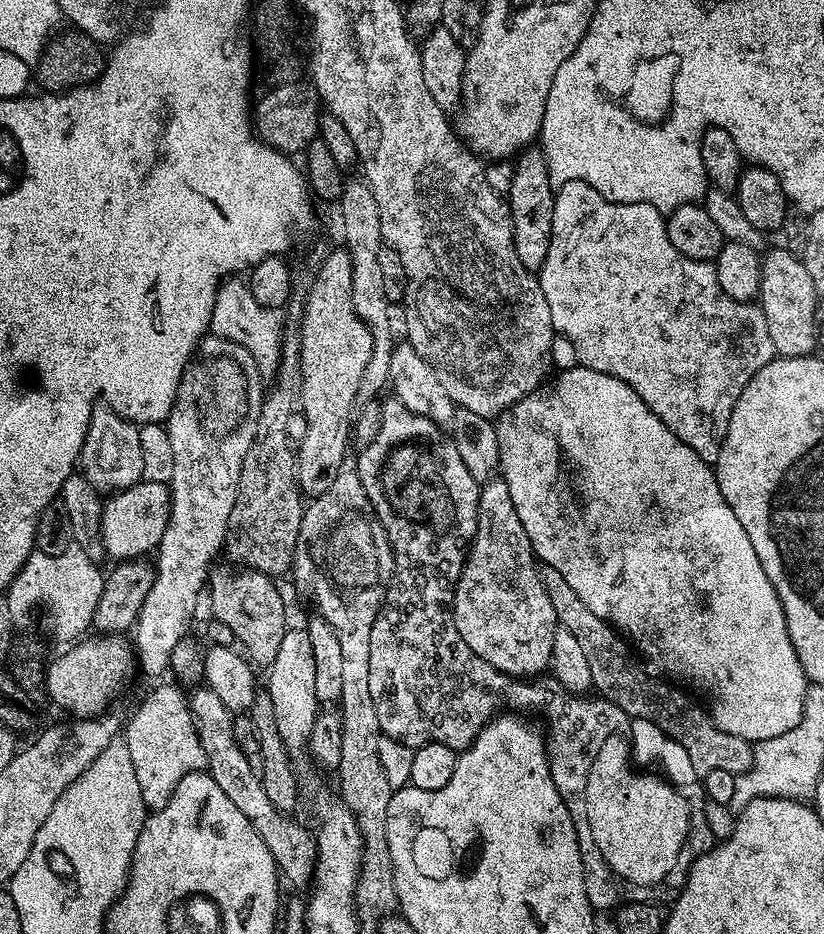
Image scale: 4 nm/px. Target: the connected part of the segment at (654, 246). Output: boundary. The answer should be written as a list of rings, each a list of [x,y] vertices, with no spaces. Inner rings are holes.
[[[571,180],[559,185],[555,194],[554,230],[550,234],[550,250],[546,253],[546,262],[538,273],[542,294],[546,294],[546,302],[550,305],[553,333],[570,338],[577,361],[583,367],[610,374],[629,384],[638,394],[638,398],[642,398],[642,402],[646,402],[646,406],[650,406],[650,410],[654,410],[654,414],[658,414],[658,418],[662,418],[662,422],[670,426],[673,434],[682,438],[682,442],[686,442],[686,446],[690,446],[690,450],[698,454],[698,458],[715,465],[722,450],[722,442],[726,438],[726,430],[730,426],[730,414],[742,390],[746,390],[746,382],[750,382],[750,378],[754,378],[754,374],[758,374],[758,370],[762,370],[762,366],[766,366],[776,356],[774,342],[770,342],[770,329],[766,326],[766,314],[762,314],[759,303],[730,298],[730,294],[726,294],[726,290],[722,290],[718,282],[715,263],[691,260],[686,258],[686,254],[674,250],[674,242],[670,242],[668,237],[665,213],[659,208],[649,204],[615,204],[602,198],[602,194],[594,190],[594,186],[581,180]]]

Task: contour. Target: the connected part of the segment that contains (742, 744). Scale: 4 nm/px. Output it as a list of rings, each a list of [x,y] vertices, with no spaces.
[[[545,567],[542,575],[546,594],[550,594],[550,602],[554,602],[554,614],[559,627],[570,630],[570,634],[574,634],[574,638],[582,645],[582,654],[586,654],[586,666],[590,666],[592,688],[600,691],[597,693],[603,699],[617,704],[631,718],[649,719],[670,739],[684,746],[697,777],[703,778],[710,774],[710,770],[730,770],[737,774],[747,772],[752,765],[753,745],[749,741],[718,730],[711,715],[701,705],[700,709],[691,700],[691,695],[683,696],[678,689],[668,689],[654,677],[648,676],[647,670],[643,668],[645,665],[625,643],[621,633],[602,618],[598,618],[598,614],[586,610],[582,598],[574,594],[573,588],[566,583],[566,578],[562,578],[562,574],[558,574],[558,570]]]

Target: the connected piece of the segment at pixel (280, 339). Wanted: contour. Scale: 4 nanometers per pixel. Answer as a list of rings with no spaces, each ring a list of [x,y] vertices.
[[[228,278],[216,289],[216,301],[208,323],[211,335],[221,336],[230,342],[238,342],[254,358],[264,378],[275,377],[280,365],[280,346],[284,342],[286,316],[281,309],[263,308],[254,302],[247,283],[240,278]]]

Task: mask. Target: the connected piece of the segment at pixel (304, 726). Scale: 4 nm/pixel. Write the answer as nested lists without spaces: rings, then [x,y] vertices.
[[[289,627],[282,638],[282,646],[278,646],[278,655],[266,669],[266,675],[266,694],[274,706],[274,720],[278,722],[282,742],[286,742],[286,750],[294,758],[300,758],[308,748],[308,739],[312,737],[316,717],[322,708],[314,690],[314,649],[310,647],[310,638],[303,627]]]

